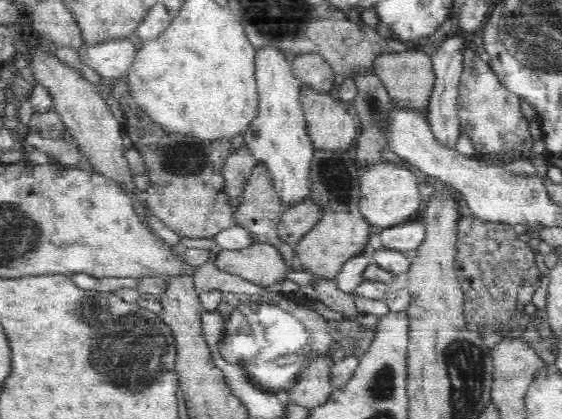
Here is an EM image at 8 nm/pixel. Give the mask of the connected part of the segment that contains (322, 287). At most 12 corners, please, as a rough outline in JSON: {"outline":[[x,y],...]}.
{"outline":[[314,275],[317,301],[332,311],[355,317],[354,294],[340,290],[336,279]]}

